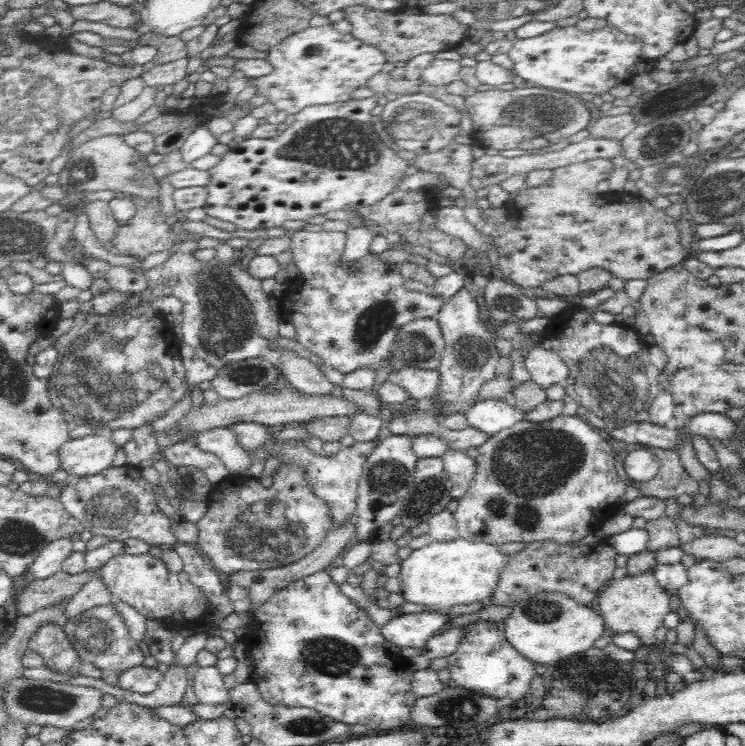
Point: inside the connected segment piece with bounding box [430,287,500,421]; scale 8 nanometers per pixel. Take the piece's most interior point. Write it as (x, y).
(470, 356)

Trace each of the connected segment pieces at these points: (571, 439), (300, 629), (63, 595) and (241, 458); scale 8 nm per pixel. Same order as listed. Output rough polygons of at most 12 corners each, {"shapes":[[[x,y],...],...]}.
{"shapes":[[[576,415],[485,440],[460,538],[570,544],[643,494]],[[330,569],[249,624],[264,701],[384,730],[417,699]],[[94,572],[36,579],[14,601],[17,617],[68,602]],[[230,427],[200,432],[200,450],[229,474],[248,476],[250,455]]]}

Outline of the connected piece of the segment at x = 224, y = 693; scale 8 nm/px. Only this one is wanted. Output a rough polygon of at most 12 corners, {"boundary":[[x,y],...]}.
{"boundary":[[216,665],[199,667],[193,677],[200,703],[228,701]]}

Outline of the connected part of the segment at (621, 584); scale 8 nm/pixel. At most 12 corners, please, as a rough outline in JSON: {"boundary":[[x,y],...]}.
{"boundary":[[652,570],[612,580],[595,601],[606,630],[646,646],[671,612]]}

